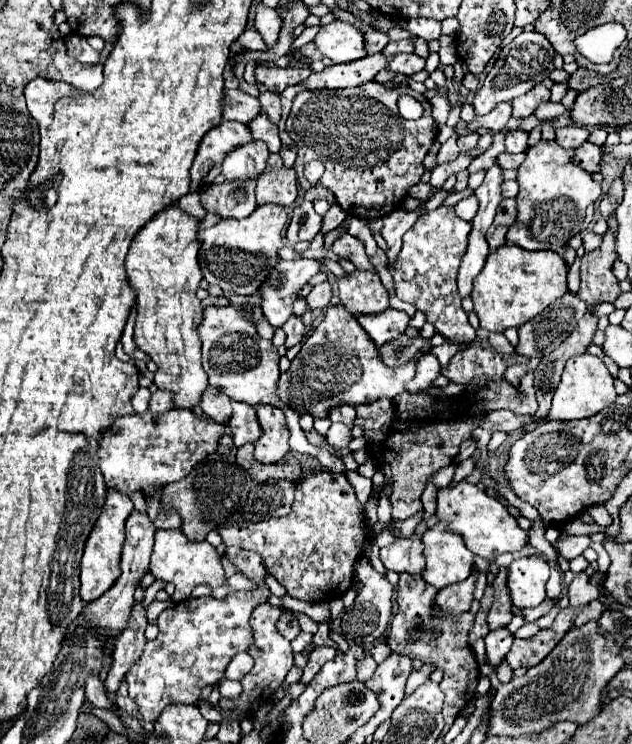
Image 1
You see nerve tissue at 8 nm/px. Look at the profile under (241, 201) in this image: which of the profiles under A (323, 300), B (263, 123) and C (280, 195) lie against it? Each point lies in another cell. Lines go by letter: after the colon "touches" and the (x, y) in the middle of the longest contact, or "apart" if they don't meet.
A: apart
B: apart
C: touches (255, 192)

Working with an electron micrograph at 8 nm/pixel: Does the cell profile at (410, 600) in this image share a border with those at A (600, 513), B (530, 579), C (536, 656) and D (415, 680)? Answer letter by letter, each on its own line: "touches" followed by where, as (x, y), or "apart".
A: apart
B: apart
C: apart
D: touches (429, 665)

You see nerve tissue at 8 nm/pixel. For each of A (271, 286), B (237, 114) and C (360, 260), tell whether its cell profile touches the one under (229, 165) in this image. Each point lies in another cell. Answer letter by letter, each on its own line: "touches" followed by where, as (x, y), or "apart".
A: apart
B: apart
C: apart

